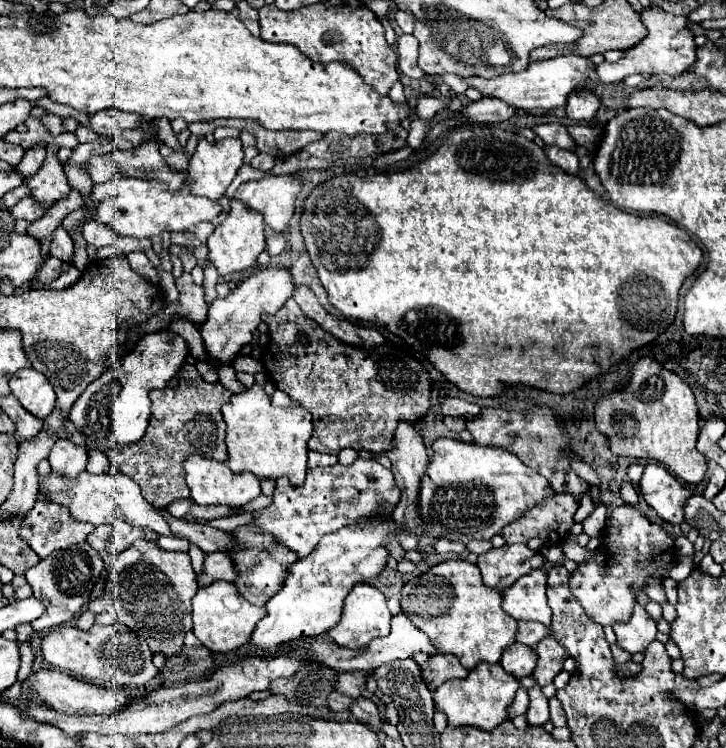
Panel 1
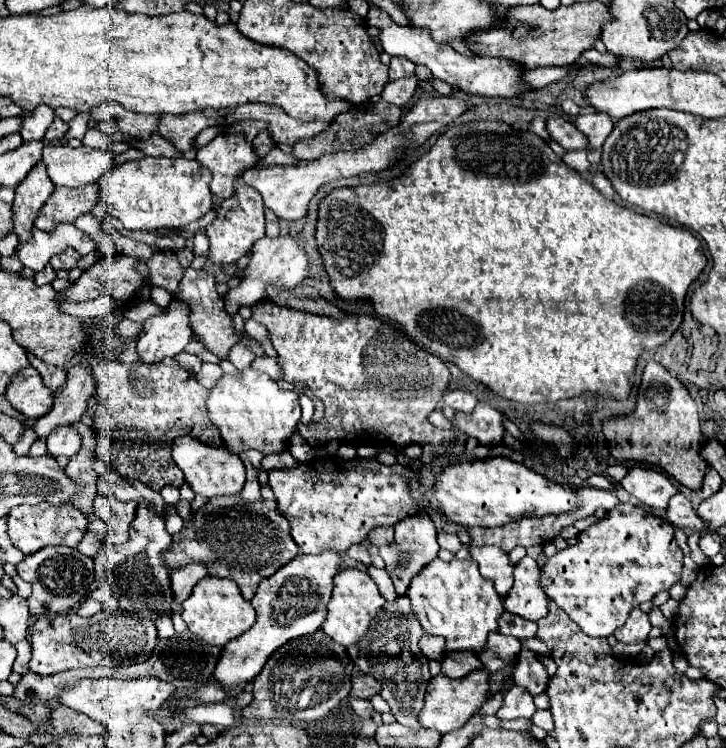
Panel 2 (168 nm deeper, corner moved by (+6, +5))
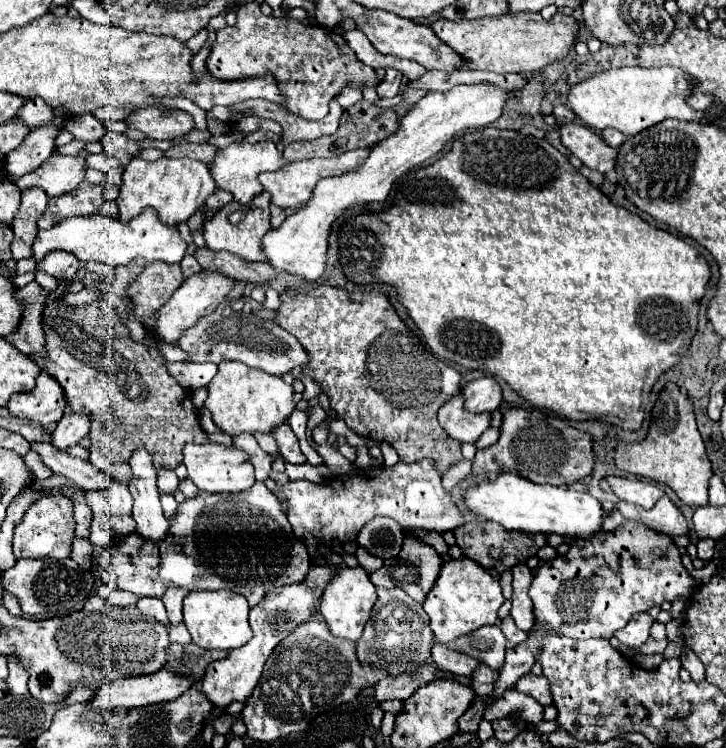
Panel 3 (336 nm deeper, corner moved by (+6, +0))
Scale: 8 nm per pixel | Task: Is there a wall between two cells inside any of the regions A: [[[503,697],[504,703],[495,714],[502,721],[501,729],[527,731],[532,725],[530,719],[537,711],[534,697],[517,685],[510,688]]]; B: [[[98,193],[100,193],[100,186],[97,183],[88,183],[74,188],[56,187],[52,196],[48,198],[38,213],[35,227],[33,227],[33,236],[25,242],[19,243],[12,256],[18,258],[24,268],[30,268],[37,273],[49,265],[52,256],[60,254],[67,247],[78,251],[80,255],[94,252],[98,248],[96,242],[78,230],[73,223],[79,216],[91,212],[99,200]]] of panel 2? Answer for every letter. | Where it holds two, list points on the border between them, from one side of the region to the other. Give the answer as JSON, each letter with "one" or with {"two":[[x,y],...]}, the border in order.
{"A":{"two":[[529,719],[519,717],[502,721]]},"B":{"two":[[72,223],[59,223],[51,232],[44,231],[37,226],[35,227]]}}

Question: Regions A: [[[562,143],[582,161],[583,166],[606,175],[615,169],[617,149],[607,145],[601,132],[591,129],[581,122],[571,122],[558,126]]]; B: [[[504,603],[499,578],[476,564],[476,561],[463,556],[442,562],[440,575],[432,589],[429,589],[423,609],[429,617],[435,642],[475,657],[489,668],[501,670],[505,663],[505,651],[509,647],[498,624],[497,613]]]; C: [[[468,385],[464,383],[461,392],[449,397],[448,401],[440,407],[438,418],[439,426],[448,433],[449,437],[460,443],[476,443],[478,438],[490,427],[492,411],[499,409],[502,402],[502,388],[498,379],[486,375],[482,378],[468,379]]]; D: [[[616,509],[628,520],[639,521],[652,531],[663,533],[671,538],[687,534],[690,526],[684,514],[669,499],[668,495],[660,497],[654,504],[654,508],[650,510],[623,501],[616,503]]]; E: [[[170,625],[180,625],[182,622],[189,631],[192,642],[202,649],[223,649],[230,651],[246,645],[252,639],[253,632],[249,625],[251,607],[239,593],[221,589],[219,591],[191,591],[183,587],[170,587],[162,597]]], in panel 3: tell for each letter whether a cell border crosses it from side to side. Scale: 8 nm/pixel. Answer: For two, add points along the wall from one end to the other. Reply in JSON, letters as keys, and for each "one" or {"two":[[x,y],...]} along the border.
{"A":"one","B":{"two":[[497,624],[480,626],[466,635],[460,635],[449,645]]},"C":{"two":[[461,392],[466,408],[474,412],[488,413]]},"D":"one","E":{"two":[[188,591],[182,600],[183,621]]}}

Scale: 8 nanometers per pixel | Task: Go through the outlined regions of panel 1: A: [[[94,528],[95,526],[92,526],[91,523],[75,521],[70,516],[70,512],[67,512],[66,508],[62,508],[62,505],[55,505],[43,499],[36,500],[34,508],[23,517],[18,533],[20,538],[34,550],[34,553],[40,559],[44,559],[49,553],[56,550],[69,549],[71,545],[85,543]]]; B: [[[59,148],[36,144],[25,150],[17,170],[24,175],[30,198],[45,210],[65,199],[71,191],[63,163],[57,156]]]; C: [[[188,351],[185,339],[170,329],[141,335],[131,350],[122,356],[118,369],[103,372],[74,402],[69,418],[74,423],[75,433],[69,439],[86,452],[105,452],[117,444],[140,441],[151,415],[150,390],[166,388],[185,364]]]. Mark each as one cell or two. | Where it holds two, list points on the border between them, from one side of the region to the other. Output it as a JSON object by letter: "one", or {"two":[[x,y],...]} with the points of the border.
{"A":"one","B":{"two":[[46,146],[45,156],[41,165],[29,177],[25,178]]},"C":"one"}

